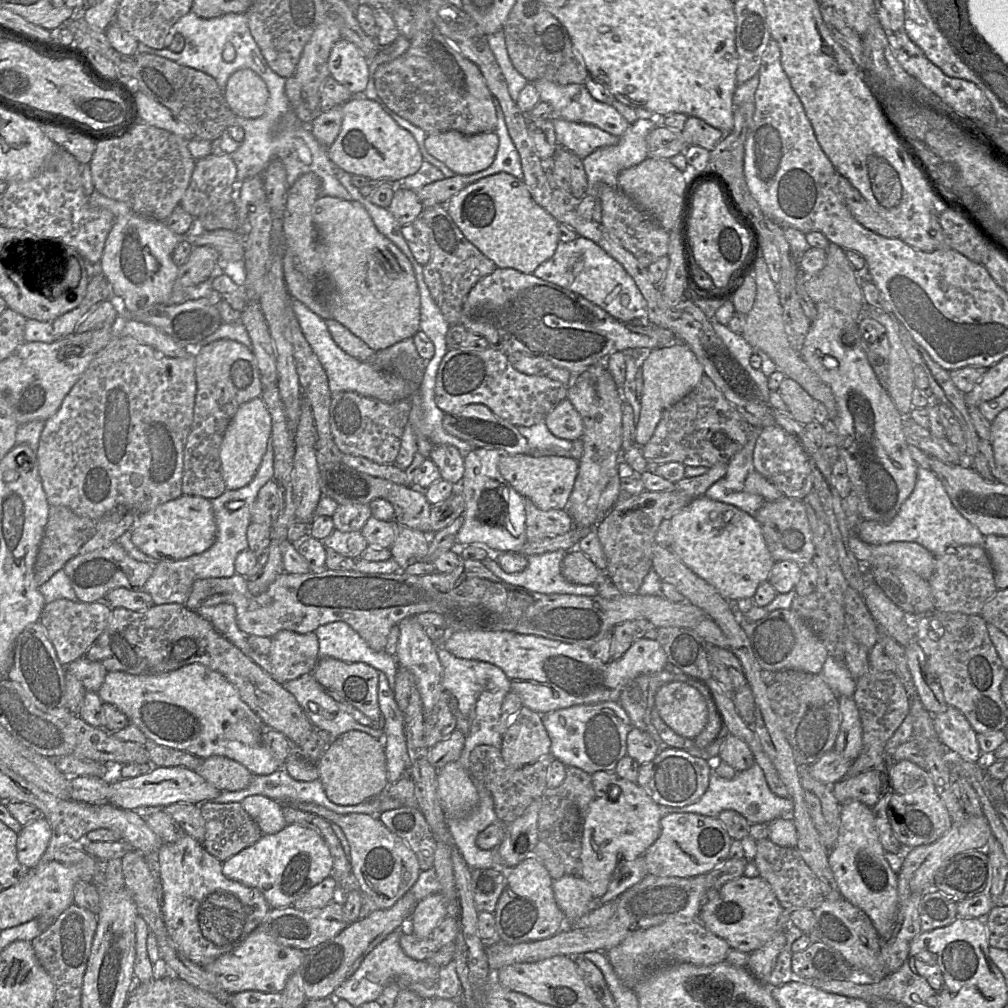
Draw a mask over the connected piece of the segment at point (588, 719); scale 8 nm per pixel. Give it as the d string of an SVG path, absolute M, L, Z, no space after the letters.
M618 702L574 705L541 716L551 740L550 754L554 759L560 760L566 767L574 766L590 775L598 771L614 772L618 761L627 753L627 735L633 726L627 713Z

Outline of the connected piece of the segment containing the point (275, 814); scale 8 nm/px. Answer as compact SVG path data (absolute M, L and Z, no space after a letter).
M253 795L245 798L241 804L258 823L263 835L278 833L287 825L283 815L283 805L276 800Z

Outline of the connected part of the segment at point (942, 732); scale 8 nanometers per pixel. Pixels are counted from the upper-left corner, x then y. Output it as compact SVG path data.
M954 706L942 713L933 714L935 731L941 742L969 762L984 760L977 740L977 732L968 719Z

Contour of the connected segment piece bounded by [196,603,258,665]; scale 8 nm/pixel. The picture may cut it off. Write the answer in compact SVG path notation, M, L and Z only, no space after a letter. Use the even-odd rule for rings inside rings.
M221 603L212 607L201 607L196 612L203 619L210 622L216 631L258 665L250 656L251 649L248 645L249 635L242 632L238 627L236 609L232 604Z

